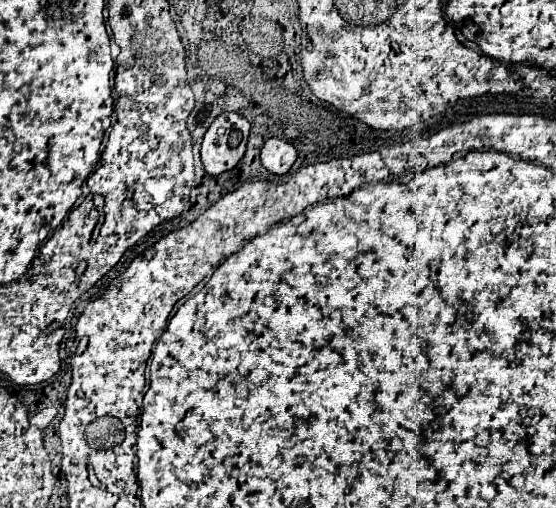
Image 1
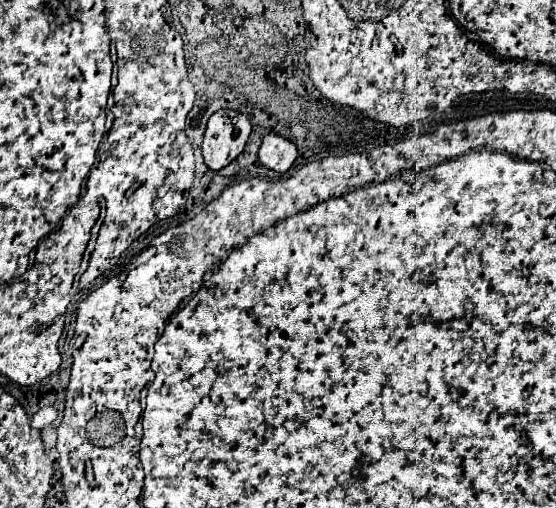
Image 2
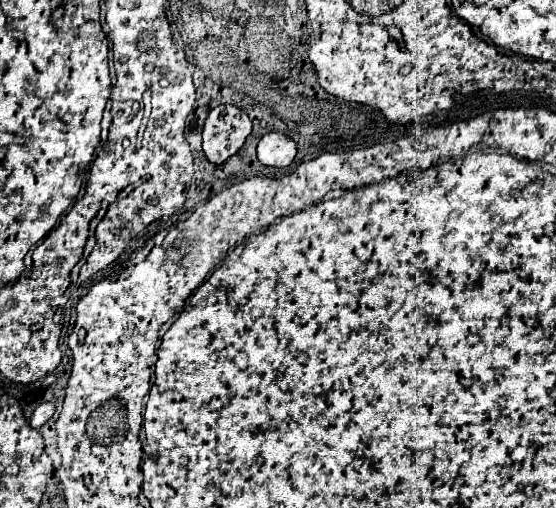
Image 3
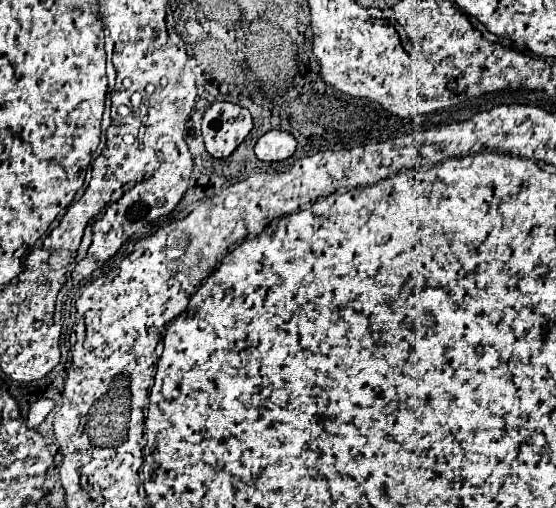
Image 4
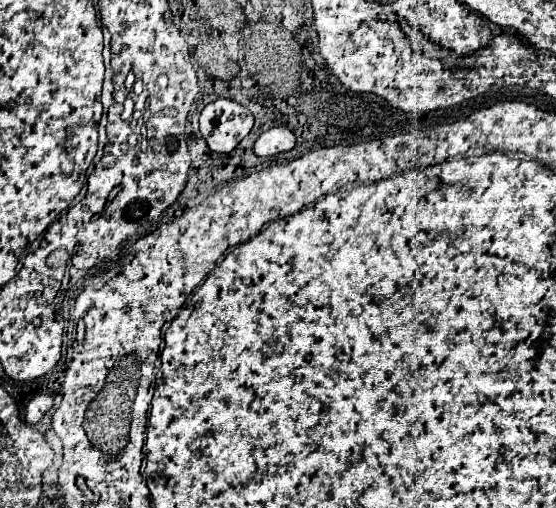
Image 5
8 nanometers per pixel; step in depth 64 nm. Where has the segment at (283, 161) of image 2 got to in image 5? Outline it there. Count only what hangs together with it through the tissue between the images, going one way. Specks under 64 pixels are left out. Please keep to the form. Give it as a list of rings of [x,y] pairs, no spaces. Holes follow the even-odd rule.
[[[270,128],[260,134],[260,138],[254,144],[256,156],[276,156],[282,152],[292,150],[296,144],[296,136],[288,128]]]

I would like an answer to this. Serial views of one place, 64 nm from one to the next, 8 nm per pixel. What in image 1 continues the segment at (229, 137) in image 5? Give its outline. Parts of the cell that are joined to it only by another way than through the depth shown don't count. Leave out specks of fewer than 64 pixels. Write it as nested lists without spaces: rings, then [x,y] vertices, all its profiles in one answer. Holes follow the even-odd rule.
[[[224,112],[212,122],[202,140],[202,150],[200,150],[202,166],[210,176],[220,176],[222,172],[234,170],[238,166],[246,150],[248,130],[250,130],[248,120],[234,112]],[[232,130],[240,130],[244,134],[244,140],[238,148],[228,146],[228,136]]]

